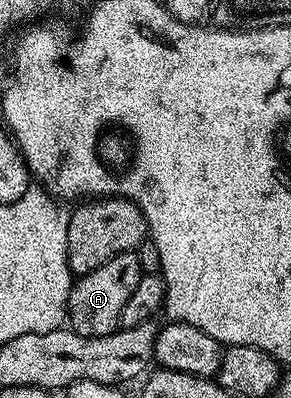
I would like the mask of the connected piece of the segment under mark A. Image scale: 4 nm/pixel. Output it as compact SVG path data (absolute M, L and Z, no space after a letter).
M122 252L109 258L97 270L78 277L67 295L66 319L72 332L82 336L108 336L120 327L121 310L129 302L129 294L137 290L144 272L135 252Z

